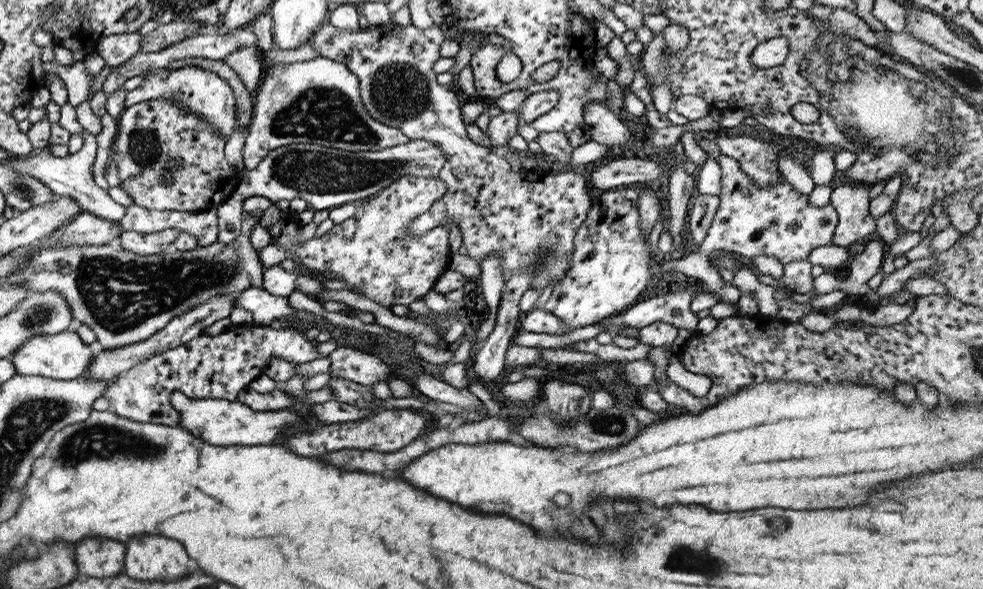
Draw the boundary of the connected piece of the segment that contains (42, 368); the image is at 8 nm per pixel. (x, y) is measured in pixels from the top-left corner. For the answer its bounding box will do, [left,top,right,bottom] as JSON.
[10,331,91,380]

